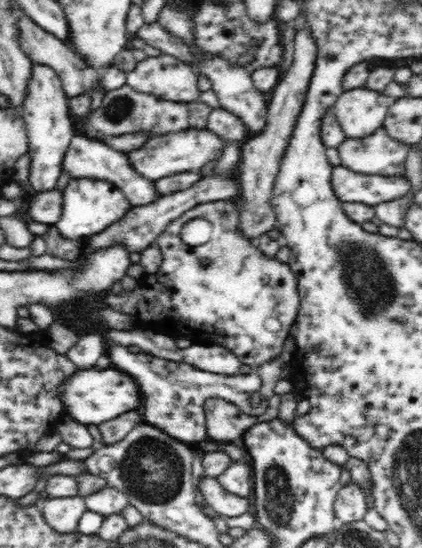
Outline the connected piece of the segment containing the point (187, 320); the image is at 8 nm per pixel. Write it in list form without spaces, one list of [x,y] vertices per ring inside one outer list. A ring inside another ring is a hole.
[[[219,200],[195,205],[193,209],[181,213],[181,217],[175,219],[155,243],[163,254],[157,273],[147,273],[137,280],[138,286],[132,292],[123,290],[118,296],[110,291],[103,293],[98,298],[101,304],[131,316],[143,330],[179,331],[181,327],[195,327],[213,331],[205,333],[203,339],[211,339],[209,343],[230,349],[241,364],[250,366],[255,373],[264,363],[279,358],[283,343],[299,313],[298,279],[288,263],[281,263],[276,257],[267,257],[259,247],[243,238],[239,232],[239,216],[235,204],[229,200]],[[198,218],[212,224],[211,240],[203,245],[187,245],[182,241],[181,229],[185,223]]]

